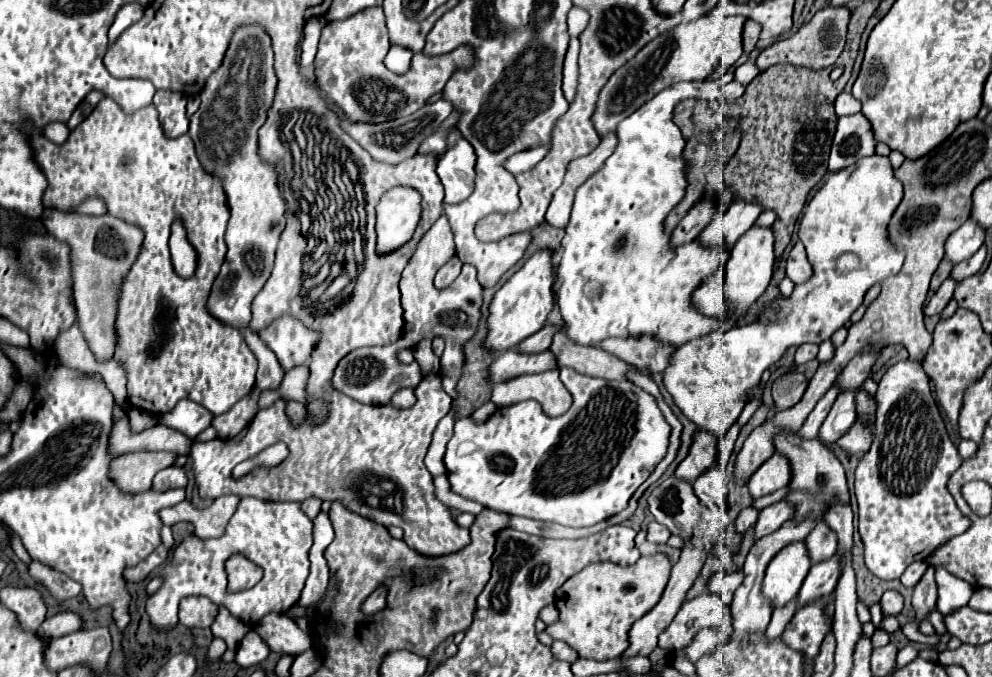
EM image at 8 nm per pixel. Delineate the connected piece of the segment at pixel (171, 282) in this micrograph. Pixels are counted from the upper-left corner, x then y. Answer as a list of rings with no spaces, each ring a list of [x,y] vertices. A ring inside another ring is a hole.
[[[106,96],[92,110],[92,114],[70,132],[70,138],[62,146],[52,144],[36,132],[32,132],[32,146],[36,152],[36,162],[48,176],[48,188],[44,192],[46,208],[68,212],[72,206],[84,202],[86,198],[100,196],[106,200],[108,214],[134,222],[144,230],[146,238],[136,264],[124,280],[124,292],[120,292],[116,318],[116,358],[124,364],[128,372],[128,402],[134,408],[156,416],[170,412],[182,398],[194,400],[196,404],[210,410],[214,416],[228,412],[240,398],[252,392],[258,362],[254,352],[246,346],[242,332],[216,320],[206,306],[212,284],[226,256],[224,230],[230,212],[226,206],[222,182],[202,168],[194,152],[192,138],[188,134],[182,134],[178,138],[164,136],[158,122],[158,112],[152,104],[140,108],[134,114],[126,114],[112,98]],[[174,218],[184,220],[188,240],[194,244],[196,252],[200,252],[200,268],[196,270],[196,276],[192,276],[192,280],[176,276],[170,262],[168,238]]]

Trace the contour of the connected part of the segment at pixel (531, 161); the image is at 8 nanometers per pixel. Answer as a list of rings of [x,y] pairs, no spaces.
[[[540,146],[534,150],[514,154],[505,162],[504,167],[515,176],[524,170],[534,168],[548,154],[548,150],[550,150],[550,146]]]

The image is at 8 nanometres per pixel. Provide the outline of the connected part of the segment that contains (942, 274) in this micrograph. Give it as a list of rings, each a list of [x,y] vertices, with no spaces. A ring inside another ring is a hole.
[[[944,258],[944,260],[940,262],[938,270],[936,270],[936,272],[934,272],[934,276],[932,276],[932,284],[930,284],[930,288],[932,288],[932,290],[938,290],[938,288],[940,288],[940,284],[950,276],[952,266],[954,266],[954,264],[952,264],[948,258]]]

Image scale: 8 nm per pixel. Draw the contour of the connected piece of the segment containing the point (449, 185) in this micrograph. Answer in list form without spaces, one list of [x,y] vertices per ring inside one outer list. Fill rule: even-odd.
[[[460,138],[438,162],[438,176],[444,184],[444,204],[460,204],[474,188],[476,154],[466,138]]]

